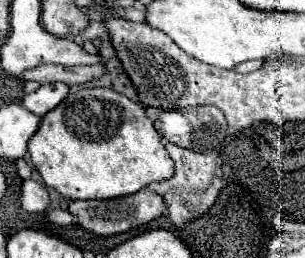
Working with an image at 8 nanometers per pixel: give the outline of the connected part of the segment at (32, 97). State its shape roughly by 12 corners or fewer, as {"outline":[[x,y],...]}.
{"outline":[[64,83],[40,85],[22,105],[44,117],[68,95]]}

